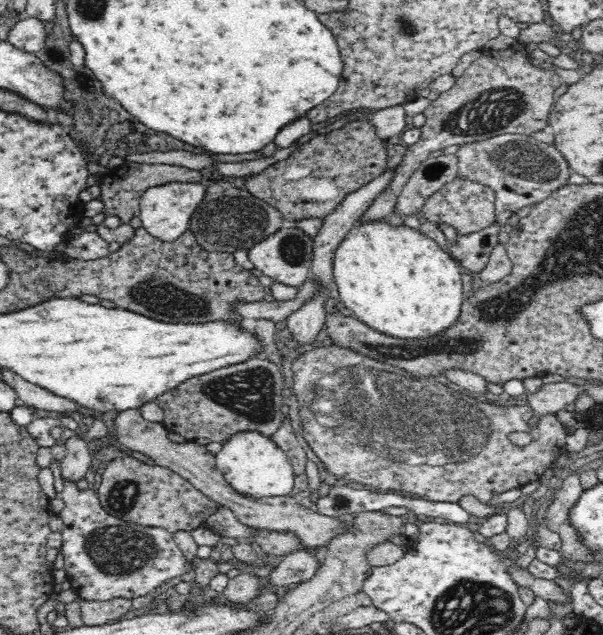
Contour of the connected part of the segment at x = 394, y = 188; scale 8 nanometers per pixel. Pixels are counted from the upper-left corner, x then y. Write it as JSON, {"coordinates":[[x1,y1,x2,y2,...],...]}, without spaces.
{"coordinates":[[512,42,507,49,495,50,490,48,490,52,486,52,475,59,461,76,456,77,453,86,439,94,438,98,432,101,423,111,425,122,419,128,421,132,420,140,405,147,401,162,392,172,394,176,392,176,390,184,376,196,363,216,373,218,373,220,380,220,380,218,389,216,396,206,397,198,400,196,406,181,412,176,412,172,420,166,423,160,442,151,443,148,454,146,454,144,460,145,462,143,486,140,492,136,531,136,532,132,545,129,548,125,548,115,554,104,554,91,564,83,560,76,553,71,532,66,528,57,524,45,520,42]]}

